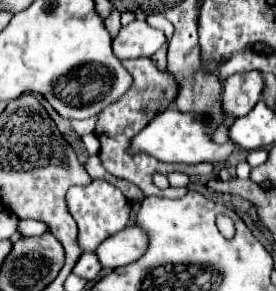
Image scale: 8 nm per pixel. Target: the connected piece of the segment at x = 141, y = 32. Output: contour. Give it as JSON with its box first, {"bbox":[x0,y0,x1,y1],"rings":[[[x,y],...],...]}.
{"bbox":[114,21,166,59],"rings":[[[132,21],[130,25],[122,27],[114,39],[114,53],[118,59],[136,59],[136,57],[150,57],[162,45],[166,37],[160,29],[150,27],[146,21]]]}

